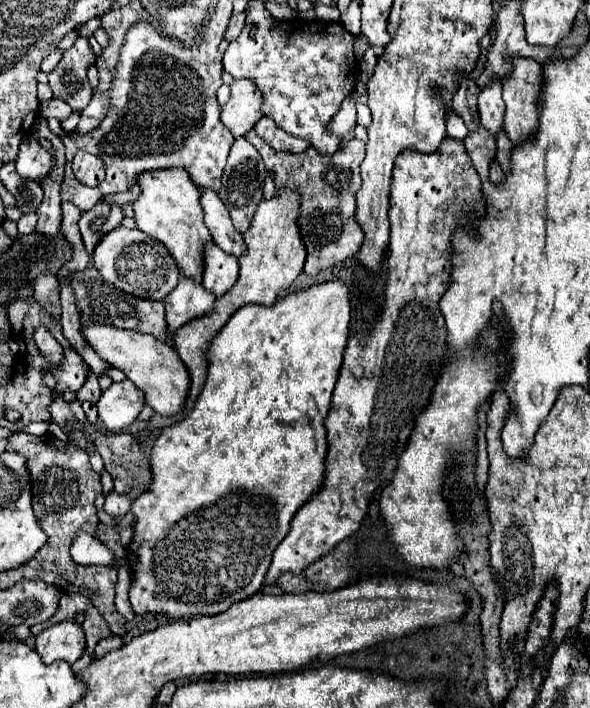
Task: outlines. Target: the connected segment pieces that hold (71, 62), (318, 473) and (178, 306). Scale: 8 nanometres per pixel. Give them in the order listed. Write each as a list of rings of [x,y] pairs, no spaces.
[[[78,37],[72,49],[68,49],[54,71],[48,73],[48,85],[54,97],[64,99],[72,109],[84,109],[92,99],[92,89],[86,77],[86,69],[96,61],[88,39]]]
[[[324,281],[320,285],[312,285],[308,289],[300,289],[294,293],[288,293],[286,297],[278,299],[274,305],[244,305],[240,307],[220,329],[220,333],[214,337],[210,349],[208,349],[208,377],[202,393],[198,395],[192,411],[186,415],[186,419],[164,427],[160,437],[156,439],[150,455],[150,467],[152,467],[152,483],[150,489],[132,501],[132,511],[136,515],[134,523],[134,539],[126,547],[128,561],[134,571],[134,581],[130,587],[130,603],[134,613],[164,613],[170,617],[190,617],[190,615],[216,615],[226,611],[230,605],[248,599],[254,595],[268,573],[268,567],[272,563],[272,553],[280,545],[280,541],[288,535],[290,521],[296,515],[296,511],[312,499],[320,489],[326,475],[326,427],[324,419],[330,411],[330,399],[332,391],[338,379],[338,371],[342,365],[342,355],[348,341],[348,323],[350,323],[350,289],[344,281]]]
[[[182,277],[178,287],[168,295],[168,299],[164,299],[168,337],[172,339],[184,323],[210,315],[214,311],[214,299],[216,297],[204,291],[202,285]]]

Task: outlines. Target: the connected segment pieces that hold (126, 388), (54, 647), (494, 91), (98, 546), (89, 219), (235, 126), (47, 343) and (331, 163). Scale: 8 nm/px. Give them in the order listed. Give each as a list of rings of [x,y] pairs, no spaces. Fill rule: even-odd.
[[[124,379],[112,383],[98,401],[98,419],[110,431],[128,429],[144,407],[144,391],[134,387],[132,381]]]
[[[74,621],[52,625],[36,637],[36,651],[46,665],[58,659],[74,663],[82,655],[84,647],[86,647],[84,631]]]
[[[492,79],[478,95],[478,113],[482,125],[496,135],[502,129],[504,119],[504,101],[502,101],[502,85],[498,79]]]
[[[76,535],[72,543],[72,559],[82,565],[114,565],[114,555],[112,551],[98,539],[84,535]]]
[[[100,201],[90,211],[82,213],[80,233],[82,233],[82,241],[84,241],[84,247],[90,257],[94,253],[96,245],[100,243],[100,239],[120,225],[122,217],[124,217],[122,207],[110,205],[106,201]]]
[[[250,79],[234,81],[230,89],[230,101],[222,107],[222,123],[230,129],[234,137],[240,137],[246,135],[254,127],[254,123],[264,117],[264,95]]]
[[[38,327],[33,335],[34,341],[40,349],[40,353],[52,363],[60,363],[60,355],[62,355],[62,346],[57,342],[57,340],[52,336],[50,331],[44,327]]]
[[[252,129],[248,133],[248,141],[258,149],[258,153],[262,155],[266,167],[268,167],[268,173],[272,171],[274,173],[274,179],[276,179],[276,187],[296,187],[300,193],[302,193],[302,217],[300,217],[300,231],[302,231],[302,239],[304,239],[304,245],[306,245],[306,251],[308,251],[308,259],[306,259],[306,265],[304,265],[304,273],[308,275],[316,275],[318,271],[322,269],[328,269],[340,261],[344,261],[346,257],[354,257],[356,251],[360,251],[362,247],[362,241],[364,241],[364,231],[356,219],[356,191],[360,189],[362,185],[362,177],[360,177],[360,151],[362,149],[356,149],[356,151],[350,151],[350,147],[346,147],[348,153],[352,153],[348,159],[344,157],[344,147],[340,151],[340,157],[342,161],[338,161],[338,151],[334,155],[320,155],[316,151],[306,149],[304,153],[286,153],[286,151],[274,151],[270,145],[264,143],[264,139],[260,139],[256,135],[256,131]]]

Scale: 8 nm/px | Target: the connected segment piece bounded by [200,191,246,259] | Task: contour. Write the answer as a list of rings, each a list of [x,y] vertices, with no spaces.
[[[204,191],[202,197],[200,197],[200,203],[202,203],[202,209],[204,209],[204,223],[206,223],[206,227],[208,227],[210,235],[212,235],[212,241],[220,249],[224,249],[226,253],[240,259],[246,253],[244,237],[232,225],[228,209],[218,199],[218,193]]]

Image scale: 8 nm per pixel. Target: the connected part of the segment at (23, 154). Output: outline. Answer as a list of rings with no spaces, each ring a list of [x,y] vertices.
[[[24,139],[20,143],[16,169],[26,179],[40,179],[42,175],[48,175],[52,165],[52,155],[36,141],[36,139]]]

